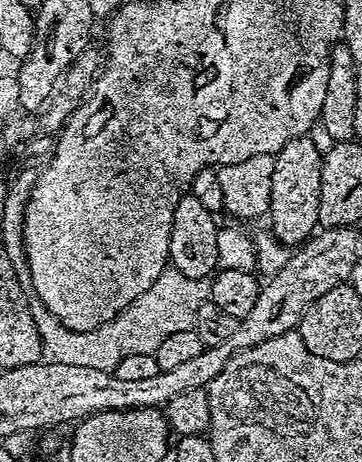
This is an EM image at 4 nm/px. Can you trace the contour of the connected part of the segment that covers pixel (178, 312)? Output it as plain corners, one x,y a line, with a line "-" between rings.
169,266
162,274
158,274
158,282
154,282
154,286
146,290
146,294
138,294
138,298
134,298
131,308
119,312
113,320
89,332
70,330
70,326
60,321
58,314
52,314
47,305
41,302
32,304
32,313
34,324
38,326
38,334
44,343
44,351
55,363
87,366
94,370
115,373
118,362
122,362
122,358
126,358
126,354
134,349
155,350
162,346
163,340
170,334
178,334
178,330
193,330
198,306
202,306
208,299
208,280
182,280
179,270

